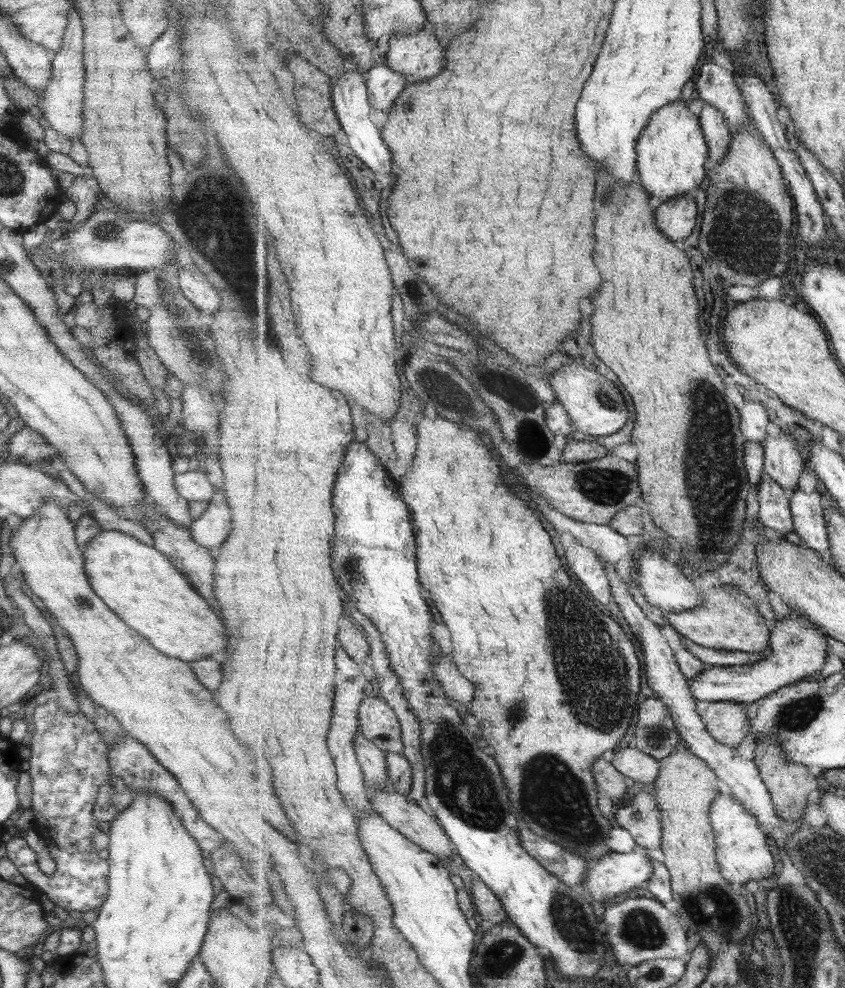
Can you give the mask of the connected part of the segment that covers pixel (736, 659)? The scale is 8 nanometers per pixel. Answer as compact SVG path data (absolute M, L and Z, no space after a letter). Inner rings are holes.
M678 632L678 636L682 644L689 649L697 658L700 658L704 663L714 666L743 666L750 665L763 660L765 652L750 653L743 651L728 651L725 649L712 649L701 646L696 642L690 641Z

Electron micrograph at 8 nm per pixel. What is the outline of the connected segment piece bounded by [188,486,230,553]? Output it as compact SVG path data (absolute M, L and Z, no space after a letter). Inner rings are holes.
M214 487L213 494L206 500L205 510L190 524L190 537L207 550L215 552L230 529L230 510L223 488Z

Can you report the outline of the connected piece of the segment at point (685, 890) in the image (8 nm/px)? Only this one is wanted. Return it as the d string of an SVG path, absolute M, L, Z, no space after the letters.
M681 746L661 760L660 776L652 785L657 796L657 807L661 811L663 832L661 849L665 856L664 864L672 875L674 900L679 903L677 915L689 934L699 934L701 944L707 944L712 962L721 948L725 948L725 942L733 942L741 949L744 940L750 938L749 935L753 933L753 926L755 926L751 922L751 918L755 916L751 914L752 908L747 904L748 899L721 875L721 866L717 859L716 831L713 829L710 815L712 805L720 794L717 787L719 779L708 762L699 758L689 748L685 750L685 747Z

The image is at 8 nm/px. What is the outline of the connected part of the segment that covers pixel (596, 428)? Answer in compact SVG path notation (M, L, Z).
M577 363L561 365L559 370L548 377L548 381L556 393L556 398L565 405L565 410L579 431L604 437L607 434L618 433L627 424L631 424L634 405L623 394L621 387L617 387L616 383L609 381L609 378L597 370L587 369Z

